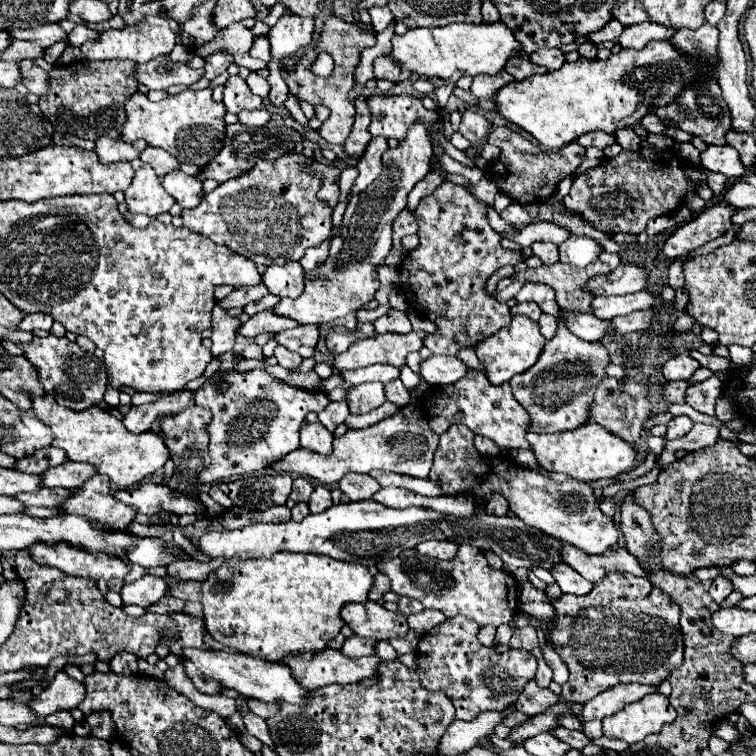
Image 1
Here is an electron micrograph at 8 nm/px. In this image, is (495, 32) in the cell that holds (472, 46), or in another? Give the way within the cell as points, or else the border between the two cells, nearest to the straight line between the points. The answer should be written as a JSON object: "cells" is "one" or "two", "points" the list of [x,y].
{"cells":"one","points":[[483,38]]}

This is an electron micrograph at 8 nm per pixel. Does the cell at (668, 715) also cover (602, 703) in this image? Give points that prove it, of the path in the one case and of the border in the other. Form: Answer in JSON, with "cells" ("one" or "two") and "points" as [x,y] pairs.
{"cells":"two","points":[[603,721],[603,718],[620,712],[627,704],[639,701],[647,694],[657,691]]}

